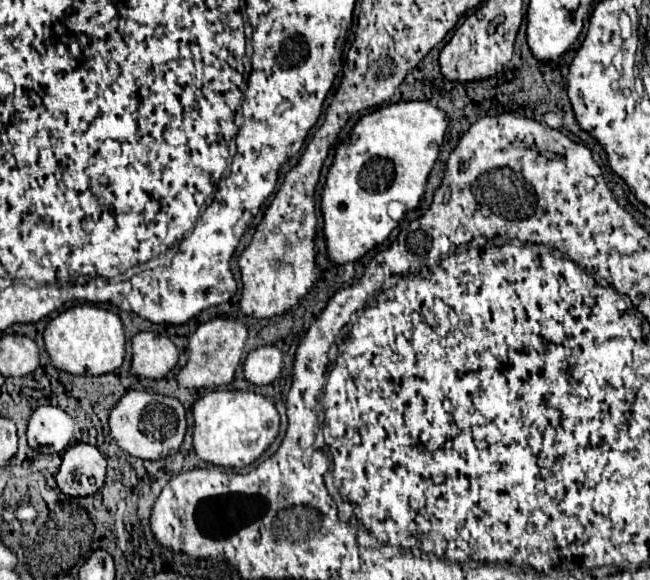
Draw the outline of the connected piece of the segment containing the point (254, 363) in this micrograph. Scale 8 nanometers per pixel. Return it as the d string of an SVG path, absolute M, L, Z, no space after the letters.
M274 346L256 348L246 356L246 362L242 366L244 378L254 386L270 384L280 376L280 370L282 370L282 352Z

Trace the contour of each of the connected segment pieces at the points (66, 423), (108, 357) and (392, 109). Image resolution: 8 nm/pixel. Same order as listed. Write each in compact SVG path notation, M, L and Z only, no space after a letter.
M40 406L30 416L26 436L28 446L36 452L62 452L74 438L74 422L56 406Z
M80 304L52 318L44 330L44 348L54 368L68 374L100 376L120 368L126 352L122 320L104 308Z
M398 102L376 108L374 112L362 116L350 134L338 144L334 162L328 170L326 184L322 188L322 216L324 216L324 238L326 238L326 254L334 264L346 264L360 260L368 250L380 246L390 232L396 228L396 222L388 218L388 202L398 200L404 206L418 206L428 174L438 158L440 144L444 142L448 120L444 112L440 112L430 102Z

